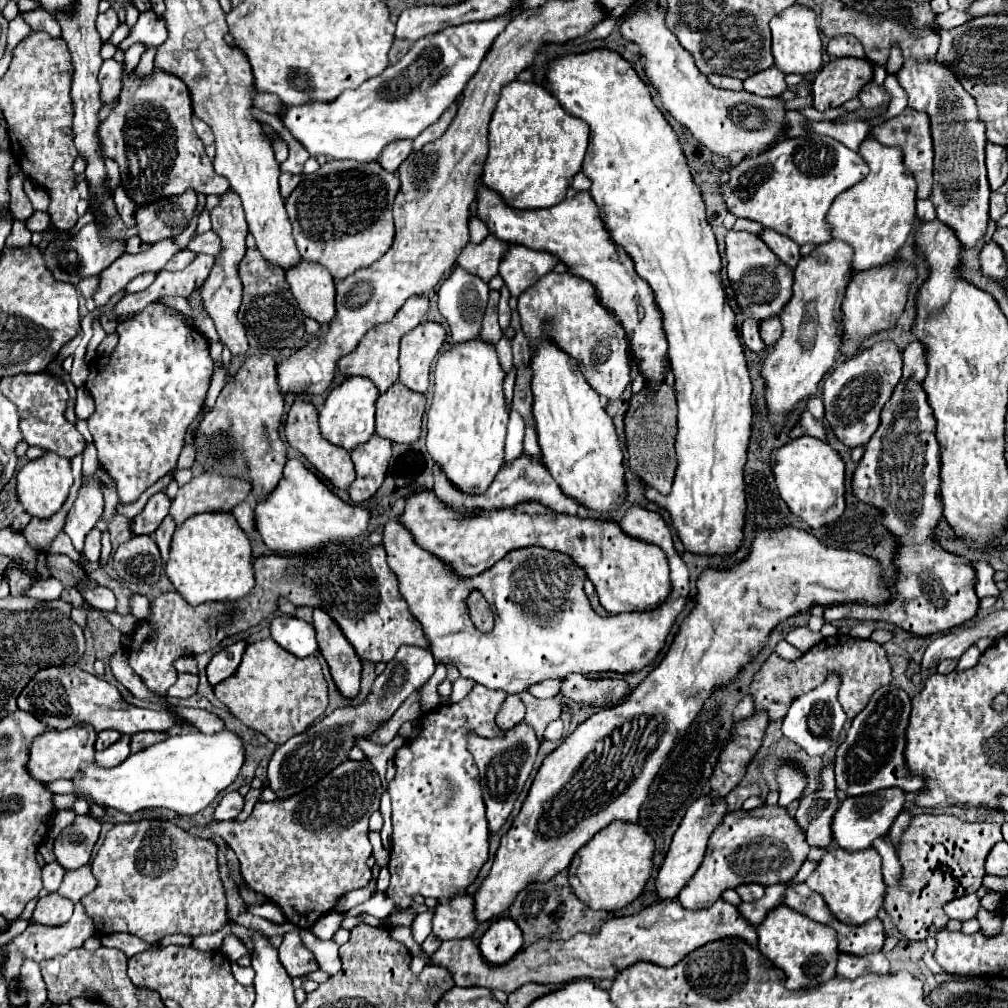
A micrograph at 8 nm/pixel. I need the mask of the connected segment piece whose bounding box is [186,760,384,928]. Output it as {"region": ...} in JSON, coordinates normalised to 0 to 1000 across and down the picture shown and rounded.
{"region":[[[343,754],[323,768],[310,782],[286,792],[272,796],[256,796],[250,808],[242,815],[208,815],[202,819],[190,819],[185,825],[192,831],[212,831],[214,827],[234,845],[238,853],[238,863],[242,875],[260,885],[268,895],[276,897],[282,903],[286,915],[308,921],[319,907],[327,905],[331,895],[345,883],[359,881],[367,875],[369,865],[363,859],[363,853],[369,847],[369,837],[365,833],[365,812],[377,802],[379,776],[375,766],[367,756]]]}

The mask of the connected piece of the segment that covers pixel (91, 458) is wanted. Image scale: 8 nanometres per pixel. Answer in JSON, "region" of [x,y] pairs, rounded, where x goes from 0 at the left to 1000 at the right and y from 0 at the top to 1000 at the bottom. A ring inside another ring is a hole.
{"region":[[[93,439],[87,440],[82,447],[82,461],[81,469],[85,474],[93,472],[95,466],[97,466],[98,457],[96,454],[96,446],[93,442]]]}

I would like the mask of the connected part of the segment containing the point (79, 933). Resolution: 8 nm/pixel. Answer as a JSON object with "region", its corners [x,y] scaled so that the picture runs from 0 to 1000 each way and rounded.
{"region":[[[77,895],[73,901],[71,911],[63,917],[63,919],[40,919],[40,917],[30,917],[22,927],[18,927],[8,938],[6,938],[6,952],[2,954],[2,972],[6,972],[6,978],[10,974],[14,974],[20,966],[20,960],[24,956],[24,952],[34,952],[34,954],[42,954],[42,952],[50,952],[54,948],[65,948],[69,942],[79,940],[83,937],[85,931],[93,929],[93,917],[91,913],[85,909],[81,897]]]}

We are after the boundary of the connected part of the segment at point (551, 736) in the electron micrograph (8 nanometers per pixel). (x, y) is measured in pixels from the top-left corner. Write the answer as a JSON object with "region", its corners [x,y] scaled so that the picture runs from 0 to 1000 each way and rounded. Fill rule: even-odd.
{"region":[[[552,714],[552,716],[546,716],[542,726],[540,726],[540,732],[546,734],[546,736],[558,736],[560,734],[560,722],[558,722],[558,716]]]}

